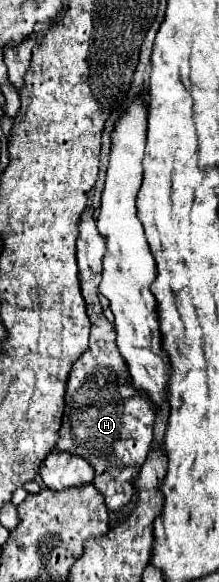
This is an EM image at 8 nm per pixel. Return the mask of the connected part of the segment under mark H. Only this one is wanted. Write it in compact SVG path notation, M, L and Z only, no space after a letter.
M79 239L77 245L77 265L79 265L79 281L81 281L81 293L87 303L87 315L91 321L91 337L89 337L89 347L87 351L75 361L75 365L69 371L67 377L67 387L65 387L65 413L63 413L63 423L59 429L59 441L57 449L59 451L69 451L75 455L83 455L93 469L95 469L95 479L93 485L99 489L99 493L105 497L107 509L109 511L119 511L123 509L131 497L133 497L133 483L131 479L139 473L141 465L145 463L145 457L151 449L153 441L153 419L155 419L155 409L151 407L151 401L143 391L135 391L131 387L131 375L127 371L127 363L123 363L123 357L119 355L117 343L115 343L115 327L105 319L101 303L99 303L99 283L101 283L101 257L105 253L105 247L101 249L99 245L81 245L83 239Z

